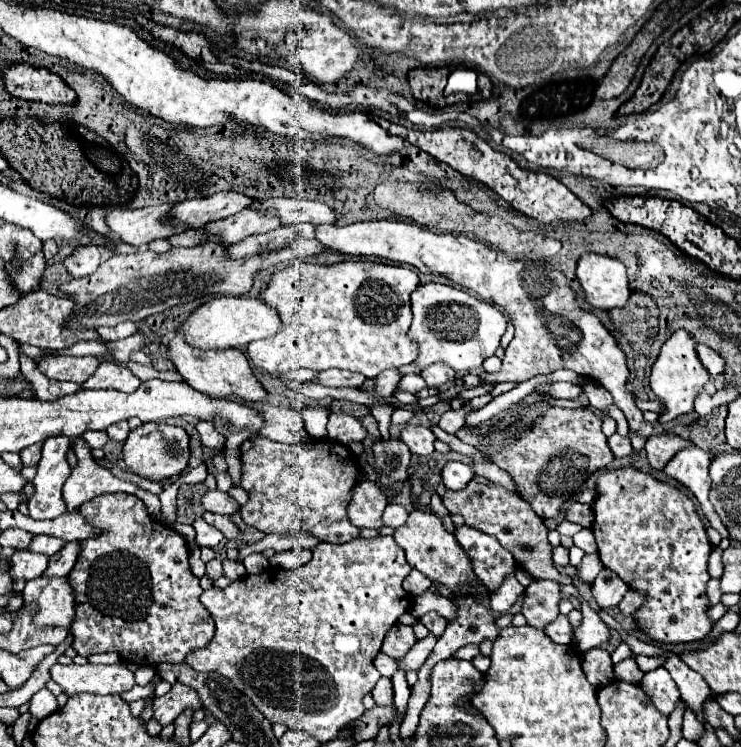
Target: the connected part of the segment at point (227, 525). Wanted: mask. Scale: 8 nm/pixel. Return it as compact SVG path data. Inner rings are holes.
M205 511L205 513L203 513L203 519L205 519L209 525L217 527L219 531L223 531L223 535L225 535L227 539L237 539L237 537L241 535L241 531L235 527L235 523L233 523L227 515L217 515L217 513Z

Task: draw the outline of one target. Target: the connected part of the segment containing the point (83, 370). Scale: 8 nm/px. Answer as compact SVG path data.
M59 355L59 357L47 357L47 359L43 359L37 367L49 379L83 383L99 367L99 361L95 357L61 357Z

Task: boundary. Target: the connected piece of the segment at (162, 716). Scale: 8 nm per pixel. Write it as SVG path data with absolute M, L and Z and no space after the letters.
M173 685L169 693L163 697L155 697L153 701L153 719L161 723L161 727L171 725L183 711L197 711L201 707L199 695L189 685Z

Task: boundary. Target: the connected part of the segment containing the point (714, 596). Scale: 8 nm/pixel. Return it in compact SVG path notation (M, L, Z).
M711 579L709 585L707 585L707 597L709 597L711 605L719 603L721 595L723 595L723 591L721 591L721 585L719 585L719 579Z

